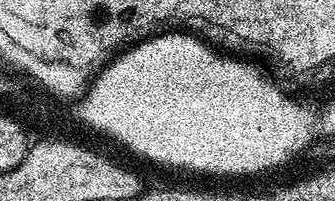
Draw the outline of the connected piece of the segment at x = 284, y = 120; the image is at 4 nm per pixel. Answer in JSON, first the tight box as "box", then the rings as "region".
{"box":[78,38,313,174],"region":[[[160,38],[160,42],[148,42],[148,46],[140,46],[136,54],[128,54],[124,62],[116,62],[104,78],[100,78],[100,86],[96,90],[88,90],[86,100],[78,103],[80,118],[92,130],[101,130],[112,138],[117,138],[124,146],[129,146],[136,154],[149,158],[152,162],[161,162],[164,166],[181,166],[184,170],[201,170],[204,174],[260,174],[263,170],[272,170],[283,162],[288,162],[299,150],[307,151],[313,144],[308,140],[308,130],[312,130],[312,118],[300,110],[300,106],[292,106],[292,102],[284,102],[264,78],[256,78],[248,66],[236,66],[236,62],[220,62],[216,54],[208,54],[204,46],[196,46],[196,42],[188,42],[188,38]]]}

